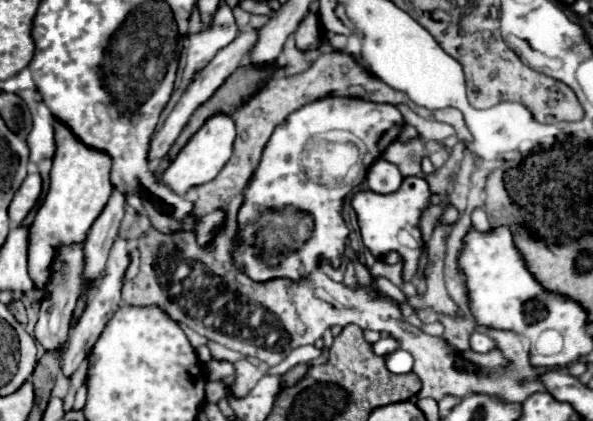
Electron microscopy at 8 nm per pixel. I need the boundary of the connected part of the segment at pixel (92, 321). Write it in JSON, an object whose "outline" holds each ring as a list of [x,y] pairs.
{"outline":[[[117,240],[111,248],[111,254],[109,254],[109,260],[107,260],[107,268],[101,276],[101,280],[97,282],[95,290],[91,292],[89,300],[87,300],[87,308],[85,312],[81,314],[77,326],[71,330],[71,336],[69,336],[69,344],[67,344],[67,350],[63,354],[63,364],[61,364],[61,370],[67,378],[73,376],[73,372],[79,368],[79,364],[83,362],[83,358],[89,354],[89,350],[93,348],[93,344],[97,342],[97,338],[101,336],[105,324],[113,318],[113,314],[119,310],[119,304],[121,304],[121,282],[123,282],[123,274],[125,274],[125,268],[129,264],[129,254],[127,254],[127,248],[125,248],[125,240]]]}

